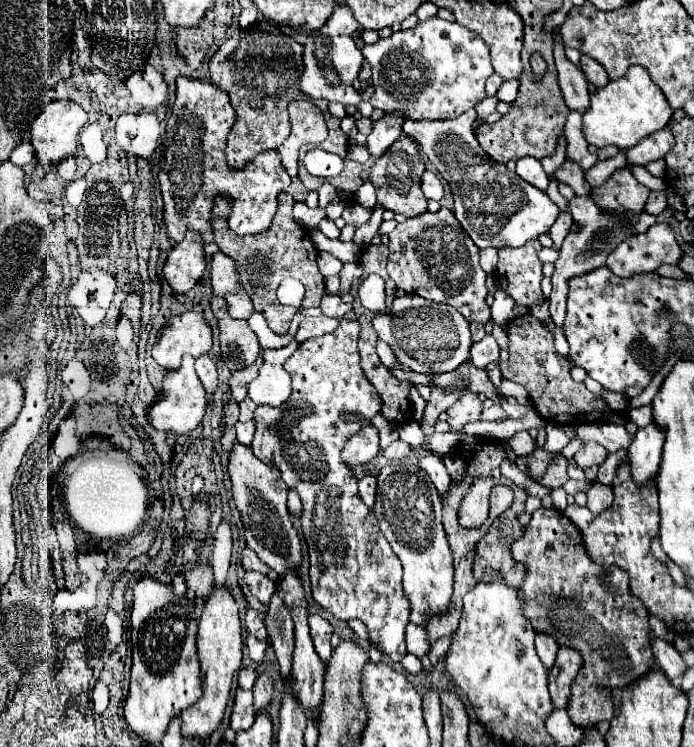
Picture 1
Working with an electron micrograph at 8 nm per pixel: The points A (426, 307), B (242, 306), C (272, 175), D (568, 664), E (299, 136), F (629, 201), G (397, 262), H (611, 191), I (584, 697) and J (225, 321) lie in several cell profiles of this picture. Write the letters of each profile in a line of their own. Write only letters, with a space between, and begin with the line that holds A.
A
B
C
D
E
F H
G
I
J

